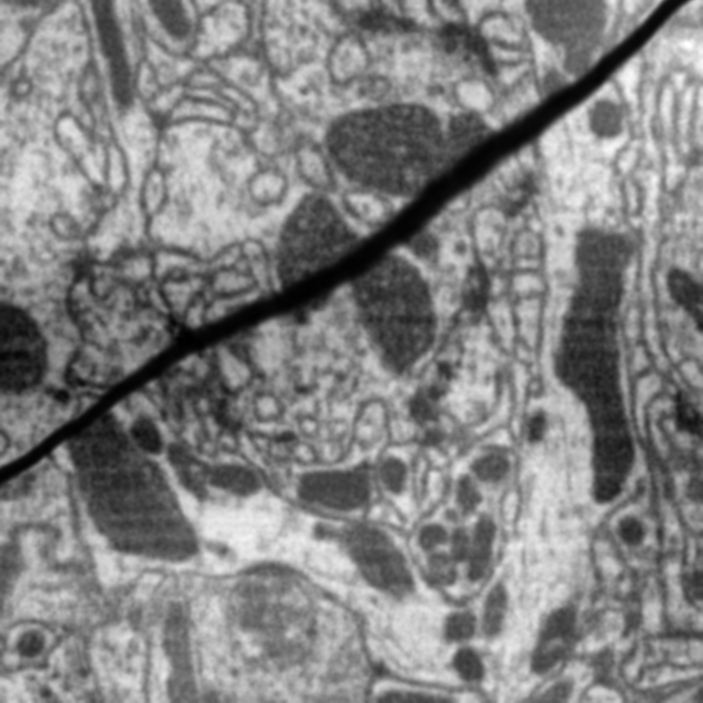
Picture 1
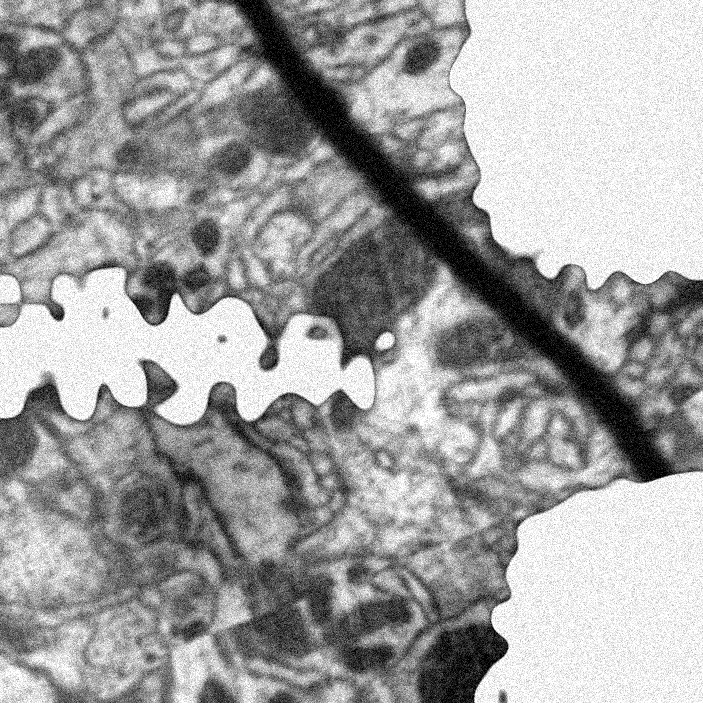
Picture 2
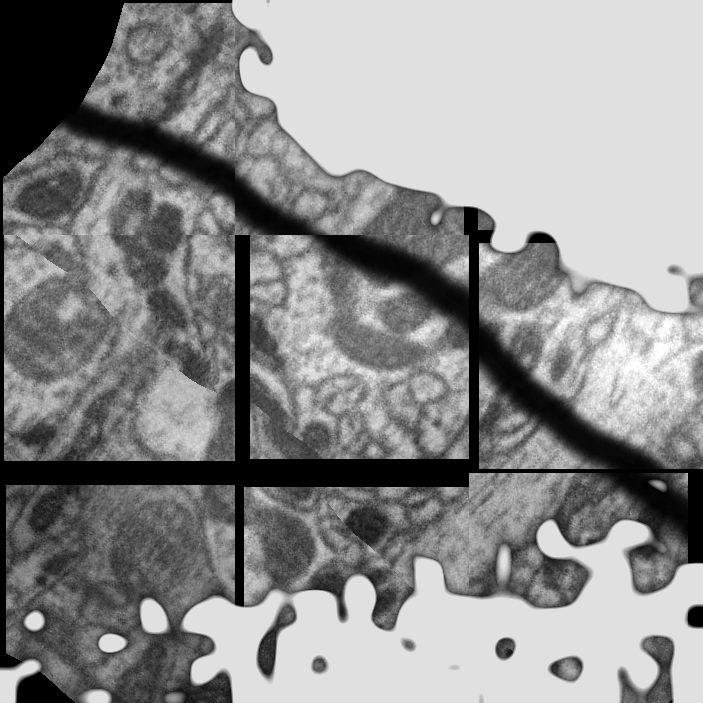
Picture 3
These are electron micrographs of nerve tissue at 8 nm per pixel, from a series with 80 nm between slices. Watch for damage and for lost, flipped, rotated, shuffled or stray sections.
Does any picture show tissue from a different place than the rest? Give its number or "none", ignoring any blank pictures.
none

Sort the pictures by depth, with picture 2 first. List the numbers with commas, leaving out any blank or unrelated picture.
2, 1, 3

